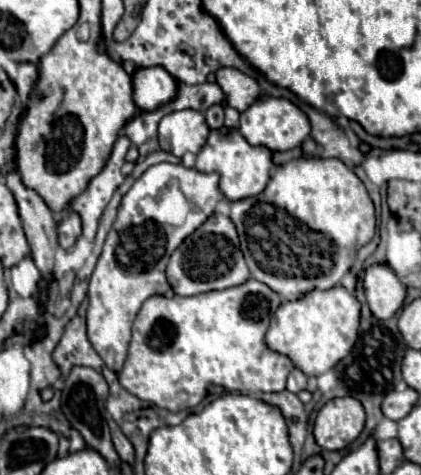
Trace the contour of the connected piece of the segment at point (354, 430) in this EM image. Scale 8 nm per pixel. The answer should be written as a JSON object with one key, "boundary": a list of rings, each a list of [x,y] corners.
{"boundary":[[[340,397],[328,401],[316,417],[314,437],[326,451],[346,449],[364,429],[364,409],[354,397]]]}

